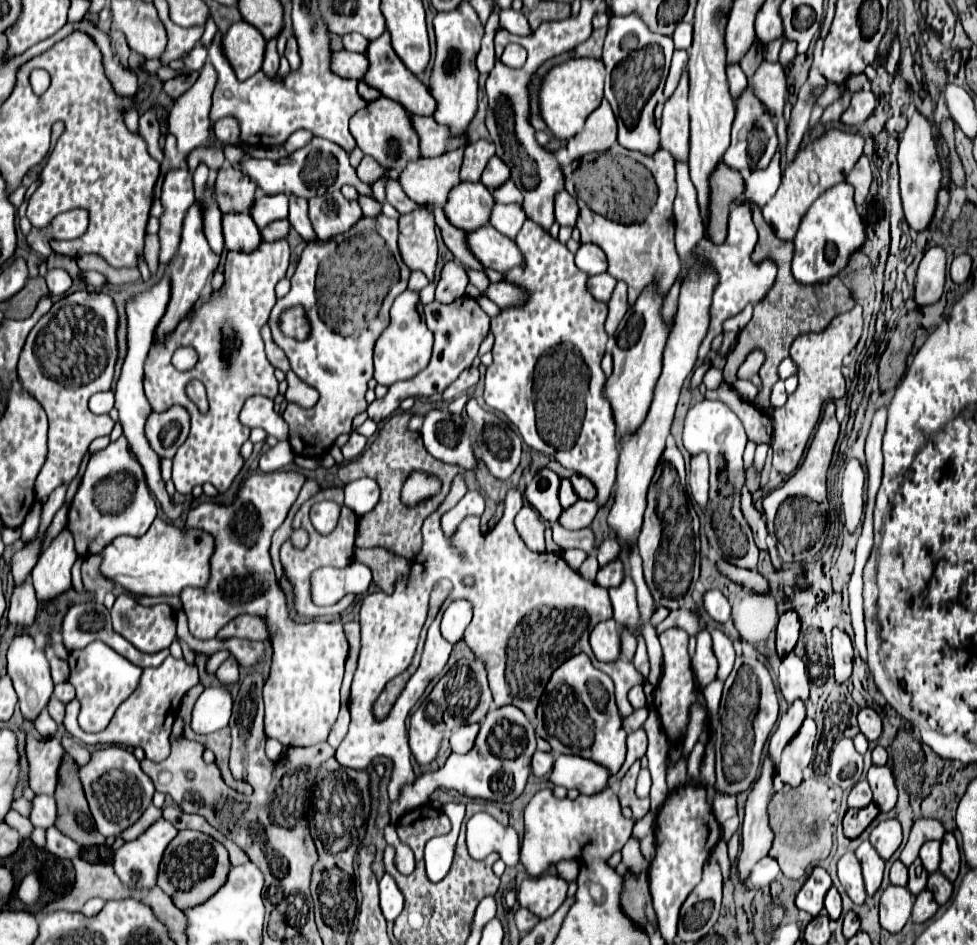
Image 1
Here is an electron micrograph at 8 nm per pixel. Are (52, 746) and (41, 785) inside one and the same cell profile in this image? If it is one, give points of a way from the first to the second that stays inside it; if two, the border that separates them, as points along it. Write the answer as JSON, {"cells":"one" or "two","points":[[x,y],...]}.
{"cells":"one","points":[[52,767]]}

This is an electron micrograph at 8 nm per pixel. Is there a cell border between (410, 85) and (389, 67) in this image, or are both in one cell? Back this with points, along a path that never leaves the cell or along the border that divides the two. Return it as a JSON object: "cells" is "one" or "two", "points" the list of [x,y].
{"cells":"one","points":[[401,73]]}

